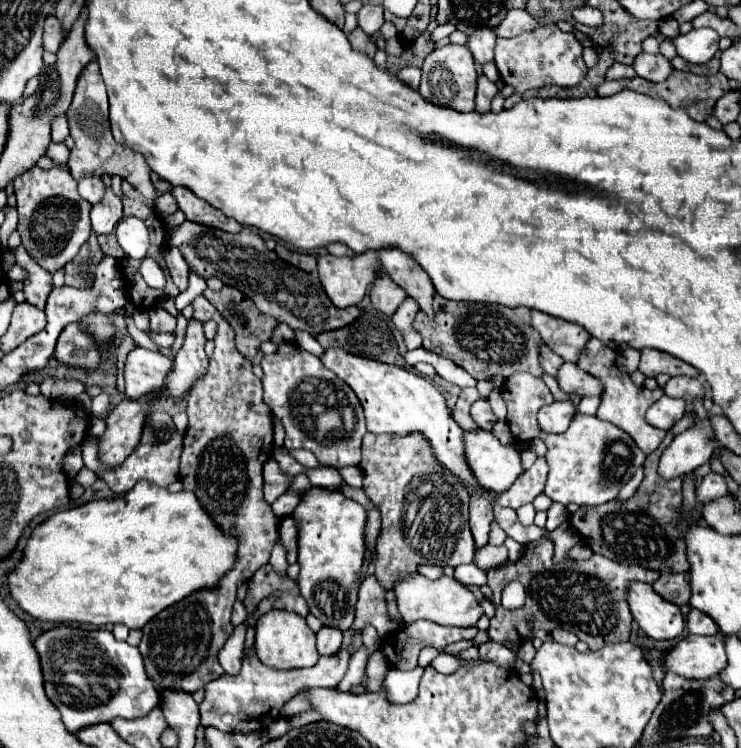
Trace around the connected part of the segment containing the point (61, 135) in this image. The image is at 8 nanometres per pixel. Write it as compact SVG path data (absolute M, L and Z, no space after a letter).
M65 114L55 118L51 136L53 136L53 142L65 142L65 138L69 136L69 126L67 126L67 116Z

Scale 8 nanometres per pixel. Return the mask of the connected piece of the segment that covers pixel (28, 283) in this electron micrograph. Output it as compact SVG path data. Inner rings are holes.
M19 246L15 250L17 256L17 264L23 266L23 270L27 270L27 278L23 280L23 292L25 292L25 300L33 306L37 306L39 310L45 308L47 296L53 288L51 282L51 274L47 270L43 270L41 266L37 266L33 262L33 258L27 254L27 250L23 250L23 246Z

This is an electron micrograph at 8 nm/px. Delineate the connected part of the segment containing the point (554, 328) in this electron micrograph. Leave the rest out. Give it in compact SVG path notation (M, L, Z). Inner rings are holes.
M537 310L531 312L531 318L533 318L533 328L541 334L543 342L555 354L559 354L565 362L575 364L579 360L583 346L591 338L591 334L583 326L555 318L555 316L547 316Z

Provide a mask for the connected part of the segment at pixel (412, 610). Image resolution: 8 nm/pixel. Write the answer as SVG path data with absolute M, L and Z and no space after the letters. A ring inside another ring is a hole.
M415 574L397 582L393 592L397 594L397 606L403 616L403 624L407 626L423 618L441 626L467 628L467 626L475 626L477 620L483 616L483 608L479 606L473 592L469 592L463 584L455 582L455 578L449 578L449 576L441 576L439 580L433 582L421 574Z

